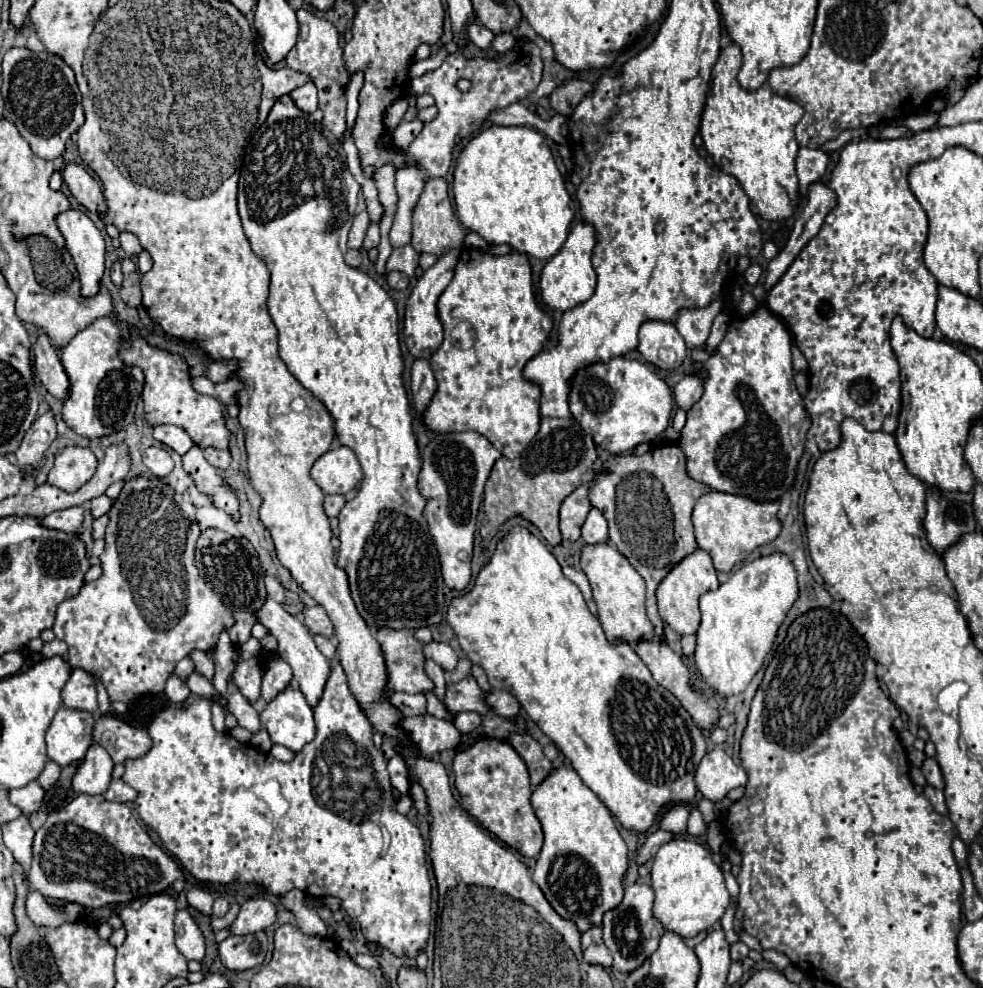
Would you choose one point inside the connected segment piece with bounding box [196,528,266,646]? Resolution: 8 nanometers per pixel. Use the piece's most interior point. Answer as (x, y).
(230, 566)

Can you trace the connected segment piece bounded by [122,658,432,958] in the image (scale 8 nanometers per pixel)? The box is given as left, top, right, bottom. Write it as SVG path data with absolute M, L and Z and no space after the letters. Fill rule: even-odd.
M336 658L330 660L330 676L324 688L324 694L320 698L320 702L314 706L314 720L316 720L316 738L304 746L304 750L300 750L294 760L290 762L280 762L276 758L272 758L270 754L264 754L262 750L256 750L250 744L242 744L236 738L232 738L230 734L222 734L216 732L212 726L212 714L210 714L210 702L206 698L200 698L196 694L190 694L190 698L184 702L186 708L180 708L180 704L170 704L166 710L162 710L148 726L148 736L152 738L152 748L140 756L140 758L132 758L124 762L124 776L122 780L126 784L130 784L136 792L138 798L134 802L138 816L142 818L142 822L150 828L154 828L158 832L158 836L162 838L166 850L196 878L196 880L204 880L204 882L214 882L214 884L228 884L228 882L248 882L248 884L258 884L262 886L268 894L280 896L290 892L292 888L298 888L310 896L322 898L322 896L338 896L342 900L342 908L344 912L354 918L360 924L362 936L380 946L390 950L394 956L406 956L406 958L416 958L420 950L426 948L426 942L430 938L430 926L432 926L432 884L430 884L430 876L428 876L428 868L426 868L426 844L424 838L420 834L420 830L396 810L396 802L394 802L394 792L392 792L392 784L390 784L390 774L388 774L388 760L384 758L384 754L374 746L372 742L372 722L368 720L366 712L362 710L362 706L358 704L358 700L354 698L354 694L348 688L348 678L346 672L342 670L340 662ZM276 780L280 782L280 792L284 794L284 798L288 800L290 808L282 818L274 816L274 806L272 802L264 802L264 784ZM324 782L332 782L330 790L324 792Z

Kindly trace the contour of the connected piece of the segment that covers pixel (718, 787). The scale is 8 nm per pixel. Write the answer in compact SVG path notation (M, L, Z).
M720 746L710 750L696 770L696 788L710 802L720 802L732 788L746 786L746 782L744 768L736 766Z

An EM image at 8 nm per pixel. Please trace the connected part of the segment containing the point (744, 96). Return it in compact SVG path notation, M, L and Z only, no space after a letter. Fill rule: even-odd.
M738 44L726 46L716 66L712 68L712 84L706 98L700 136L714 164L734 176L750 198L750 210L766 220L788 218L798 202L798 176L794 160L798 142L794 140L794 126L804 114L804 108L790 98L774 94L762 86L758 90L746 90L738 84L738 70L742 64L742 52Z

